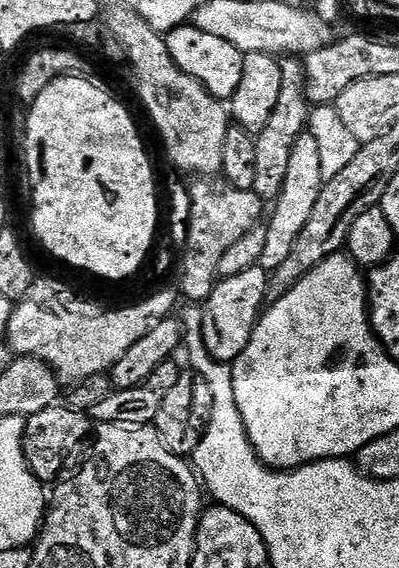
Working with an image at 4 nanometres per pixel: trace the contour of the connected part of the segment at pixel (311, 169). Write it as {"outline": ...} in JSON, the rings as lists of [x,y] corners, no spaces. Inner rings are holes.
{"outline":[[[311,134],[298,138],[294,146],[294,154],[290,154],[290,167],[286,173],[286,182],[280,191],[280,197],[274,202],[276,208],[266,220],[265,249],[259,261],[259,267],[273,270],[280,266],[290,254],[294,242],[298,242],[298,234],[302,234],[302,226],[306,226],[310,214],[314,211],[314,202],[318,202],[318,194],[324,188],[322,178],[322,161],[318,158],[318,142],[314,142]]]}

